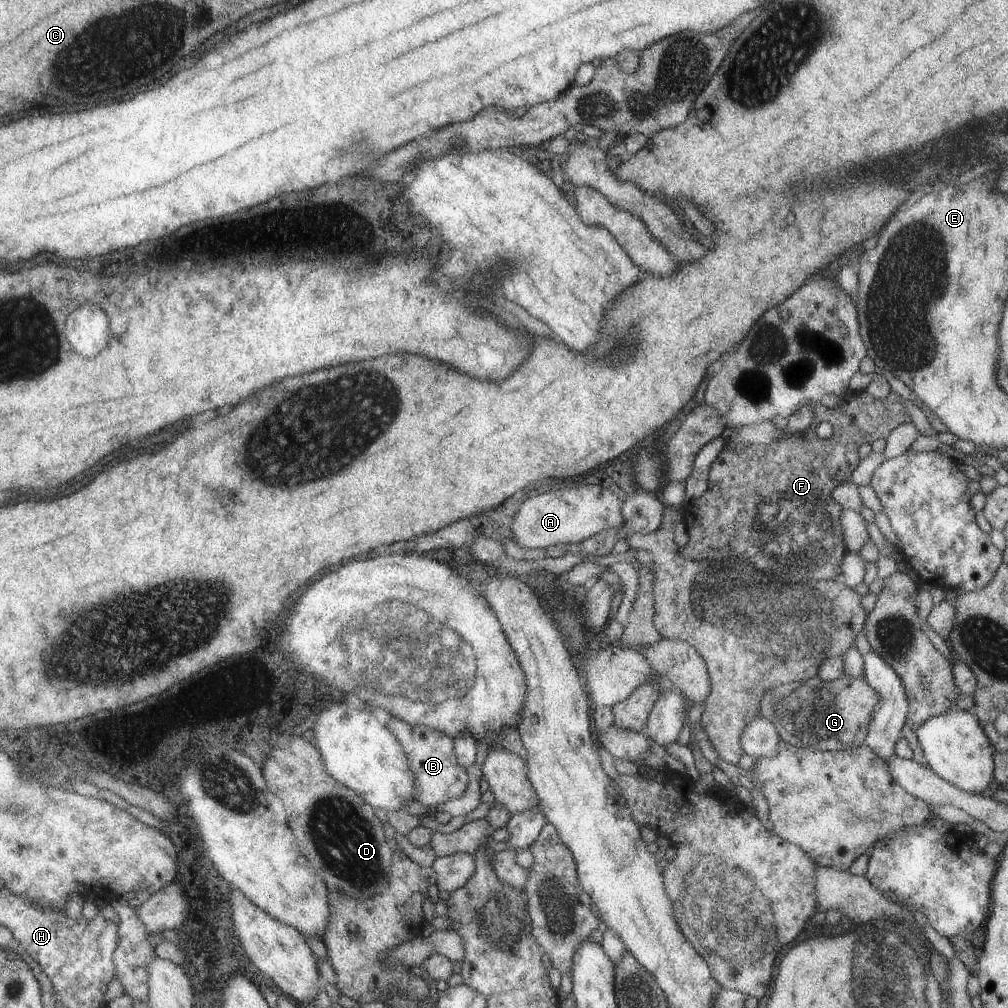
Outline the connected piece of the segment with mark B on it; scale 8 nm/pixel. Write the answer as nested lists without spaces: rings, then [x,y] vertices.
[[[391,717],[384,725],[395,735],[400,747],[403,747],[408,767],[412,770],[413,801],[431,806],[446,803],[463,794],[467,788],[467,774],[458,763],[451,737],[434,728],[407,724],[397,717]]]

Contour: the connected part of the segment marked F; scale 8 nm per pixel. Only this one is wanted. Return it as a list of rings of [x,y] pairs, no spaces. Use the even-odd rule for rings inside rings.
[[[860,391],[859,394],[850,394],[847,392],[849,402],[845,402],[845,412],[841,408],[837,407],[833,410],[825,408],[820,403],[814,403],[812,410],[815,414],[811,424],[808,428],[803,430],[802,436],[794,441],[776,441],[768,445],[762,444],[749,444],[745,448],[737,448],[731,450],[731,448],[722,448],[718,456],[713,460],[708,470],[707,489],[704,493],[694,502],[689,503],[682,509],[683,518],[682,522],[686,528],[688,534],[688,541],[684,548],[680,551],[686,559],[694,561],[729,561],[730,559],[739,559],[745,561],[748,565],[753,567],[756,571],[763,573],[764,575],[774,576],[775,582],[781,581],[782,583],[801,583],[805,581],[833,581],[835,576],[840,574],[840,564],[842,558],[847,554],[846,546],[844,545],[844,538],[842,534],[842,526],[840,525],[840,514],[843,510],[840,504],[837,504],[831,496],[831,491],[837,488],[841,483],[846,483],[852,472],[855,470],[857,463],[860,461],[857,457],[857,448],[861,444],[868,444],[877,440],[877,438],[887,438],[887,435],[897,425],[903,423],[909,423],[909,415],[903,407],[903,401],[898,394],[893,391],[885,396],[884,399],[878,399],[867,392]],[[827,421],[832,426],[832,435],[829,438],[821,439],[815,433],[820,422]]]

